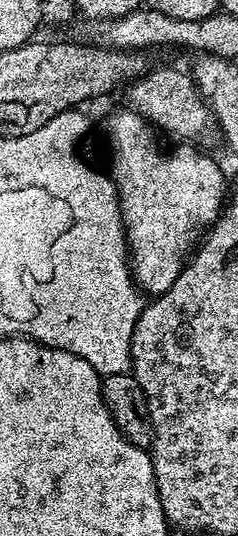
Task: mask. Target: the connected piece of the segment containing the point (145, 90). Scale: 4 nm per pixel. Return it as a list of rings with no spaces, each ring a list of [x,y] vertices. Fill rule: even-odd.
[[[151,67],[143,76],[138,77],[129,85],[130,88],[130,104],[129,107],[133,111],[138,112],[145,118],[155,129],[163,128],[166,132],[171,132],[174,136],[179,136],[182,142],[198,142],[200,140],[206,142],[213,138],[214,132],[216,136],[216,121],[214,112],[206,103],[205,96],[200,94],[200,90],[194,84],[194,77],[189,71],[178,68],[154,68]]]

